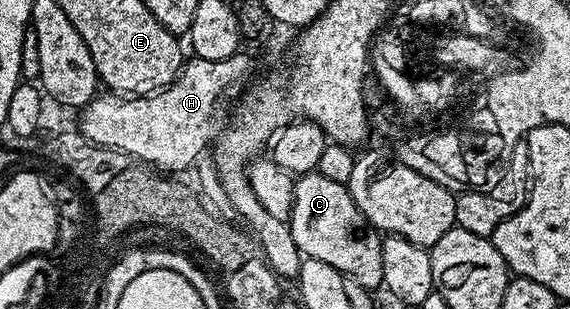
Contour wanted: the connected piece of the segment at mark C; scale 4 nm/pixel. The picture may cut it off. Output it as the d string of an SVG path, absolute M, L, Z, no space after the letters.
M323 172L301 175L294 184L294 203L288 219L289 241L296 244L303 258L332 264L343 278L356 280L365 290L374 292L384 280L384 256L379 231L356 208L349 185L337 182Z

